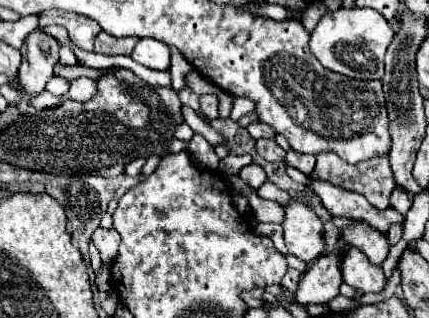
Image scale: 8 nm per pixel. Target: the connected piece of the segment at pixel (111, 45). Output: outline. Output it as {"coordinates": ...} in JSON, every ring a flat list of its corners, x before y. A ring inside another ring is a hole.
{"coordinates":[[101,31,95,39,95,53,115,55,115,53,131,53,137,43,137,37,113,37]]}

